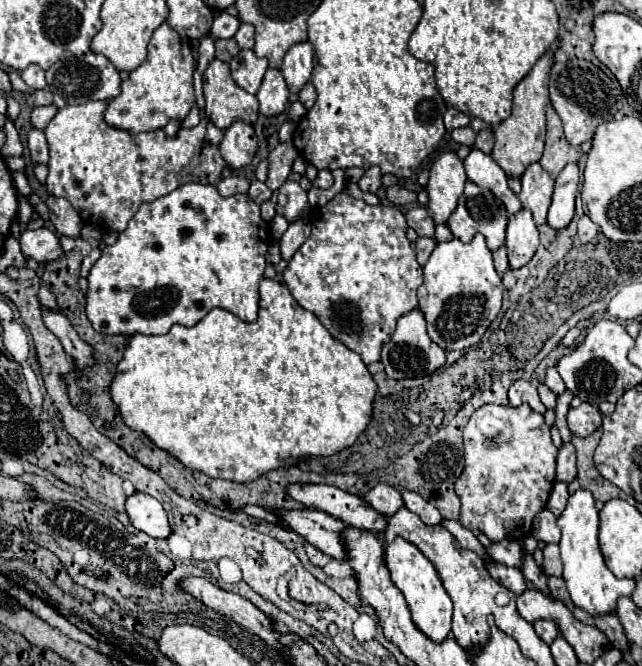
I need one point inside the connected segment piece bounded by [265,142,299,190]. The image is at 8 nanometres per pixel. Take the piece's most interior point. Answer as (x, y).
(281, 159)

